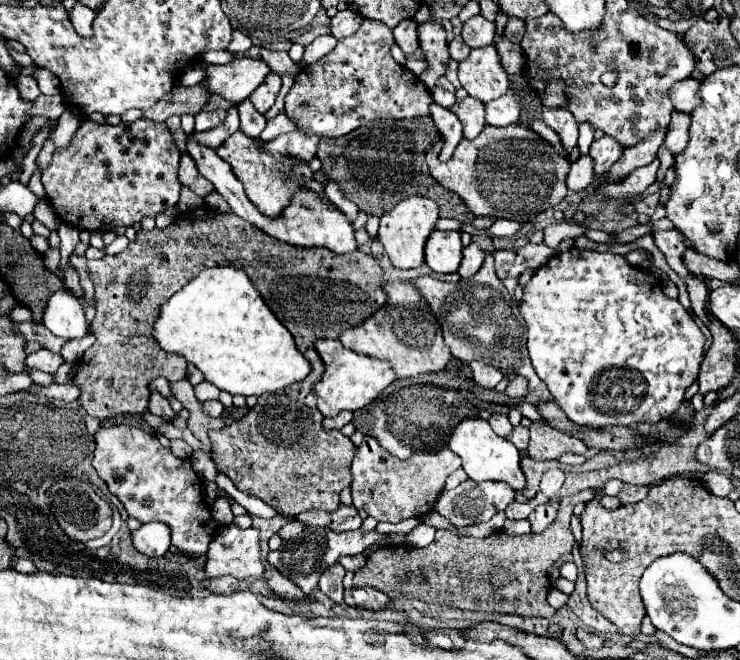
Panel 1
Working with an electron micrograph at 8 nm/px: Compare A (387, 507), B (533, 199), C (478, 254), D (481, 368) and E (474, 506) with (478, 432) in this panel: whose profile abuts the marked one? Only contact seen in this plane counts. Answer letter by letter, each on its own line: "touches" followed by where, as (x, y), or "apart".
A: touches (456, 453)
B: apart
C: apart
D: apart
E: touches (494, 480)

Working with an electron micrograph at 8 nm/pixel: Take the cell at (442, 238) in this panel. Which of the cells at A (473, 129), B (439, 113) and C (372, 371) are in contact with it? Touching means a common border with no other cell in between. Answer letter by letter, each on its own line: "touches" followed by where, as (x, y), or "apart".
A: apart
B: apart
C: apart

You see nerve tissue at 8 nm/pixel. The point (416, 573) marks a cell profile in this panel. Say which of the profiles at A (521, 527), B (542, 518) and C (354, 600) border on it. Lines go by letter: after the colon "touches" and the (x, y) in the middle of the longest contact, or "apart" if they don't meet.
A: touches (515, 535)
B: touches (550, 524)
C: touches (374, 588)

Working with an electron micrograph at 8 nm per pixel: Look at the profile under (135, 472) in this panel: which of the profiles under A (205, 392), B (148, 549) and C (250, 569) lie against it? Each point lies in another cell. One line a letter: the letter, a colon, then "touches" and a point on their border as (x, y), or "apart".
A: apart
B: touches (165, 524)
C: touches (212, 540)

